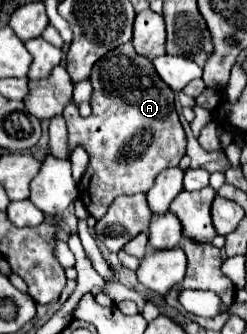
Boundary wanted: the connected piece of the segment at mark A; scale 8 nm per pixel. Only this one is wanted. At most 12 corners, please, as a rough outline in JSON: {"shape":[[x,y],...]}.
{"shape":[[132,42],[92,74],[92,114],[64,110],[100,220],[178,166],[186,134]]}

